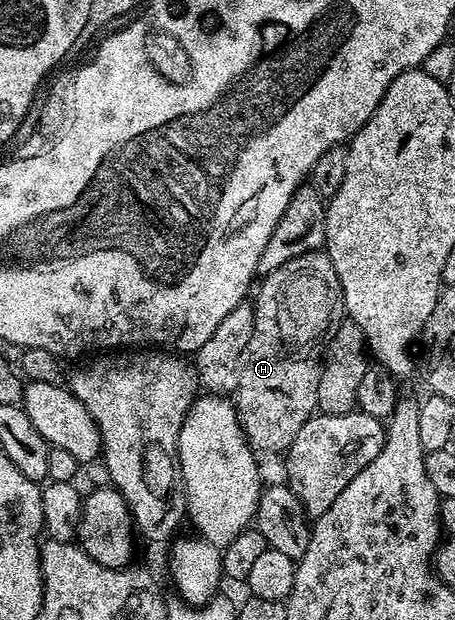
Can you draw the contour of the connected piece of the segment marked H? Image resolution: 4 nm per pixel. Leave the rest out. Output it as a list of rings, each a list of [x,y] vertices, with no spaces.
[[[323,251],[297,255],[289,263],[266,274],[262,280],[258,282],[259,294],[256,295],[255,301],[253,300],[253,335],[245,351],[241,351],[233,404],[235,412],[239,414],[243,433],[252,449],[260,454],[282,454],[291,448],[293,439],[297,439],[297,431],[305,427],[310,417],[316,416],[319,407],[317,383],[323,354],[327,352],[327,345],[337,327],[341,327],[345,320],[343,292],[341,279],[337,279],[337,271],[333,271],[333,263]]]

